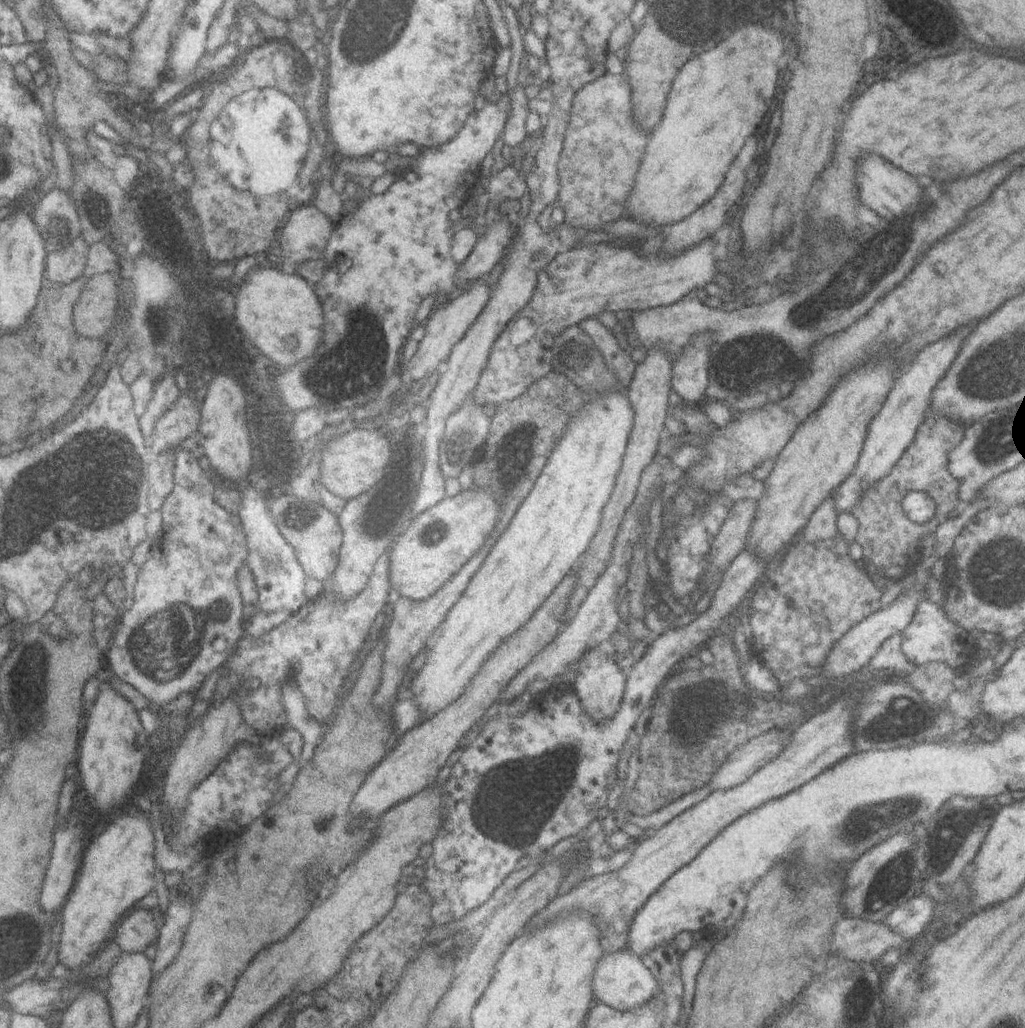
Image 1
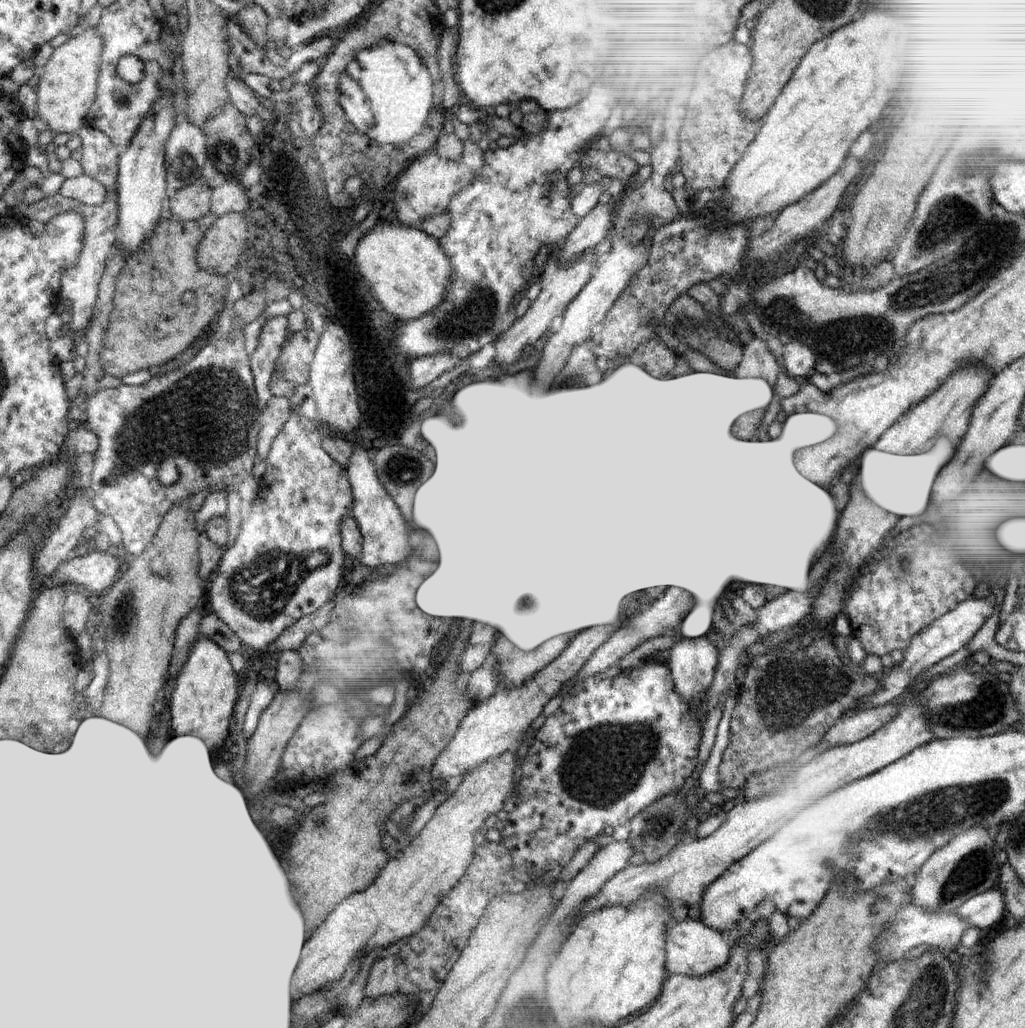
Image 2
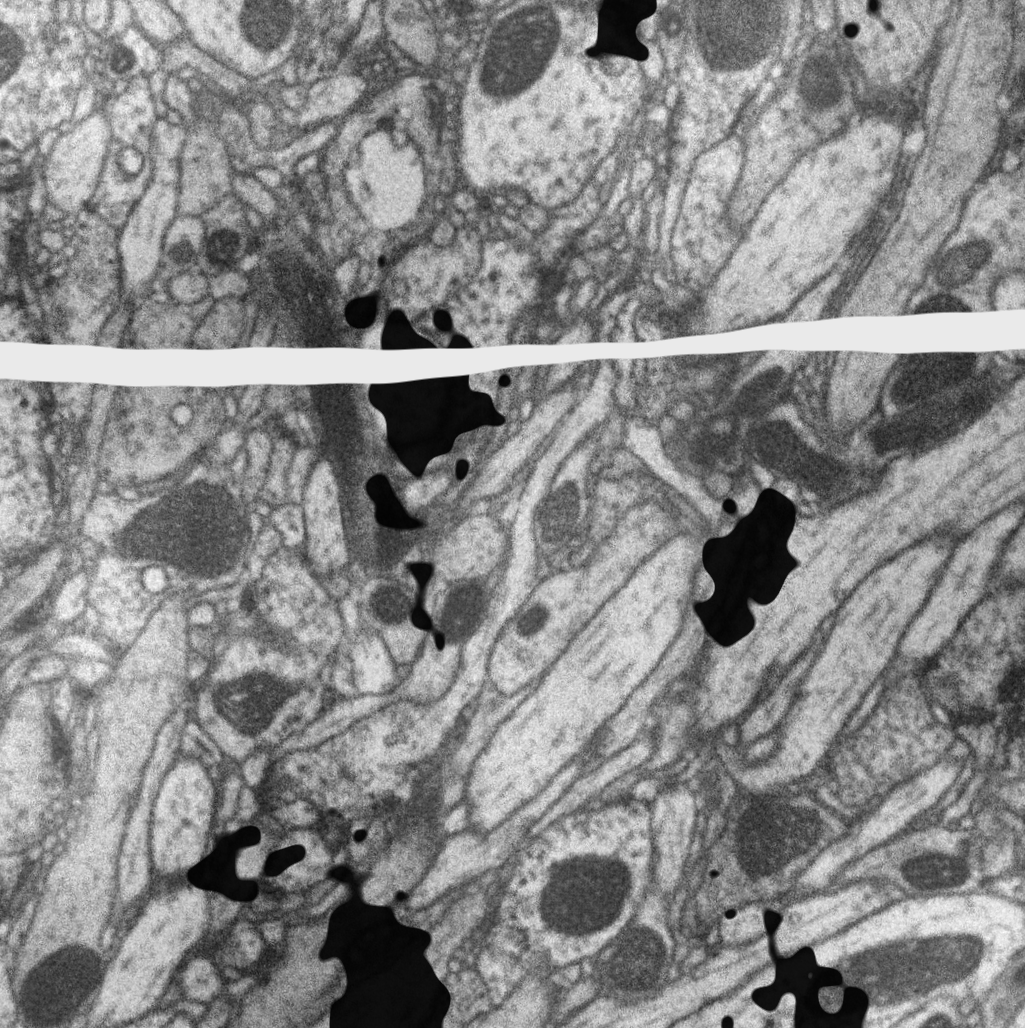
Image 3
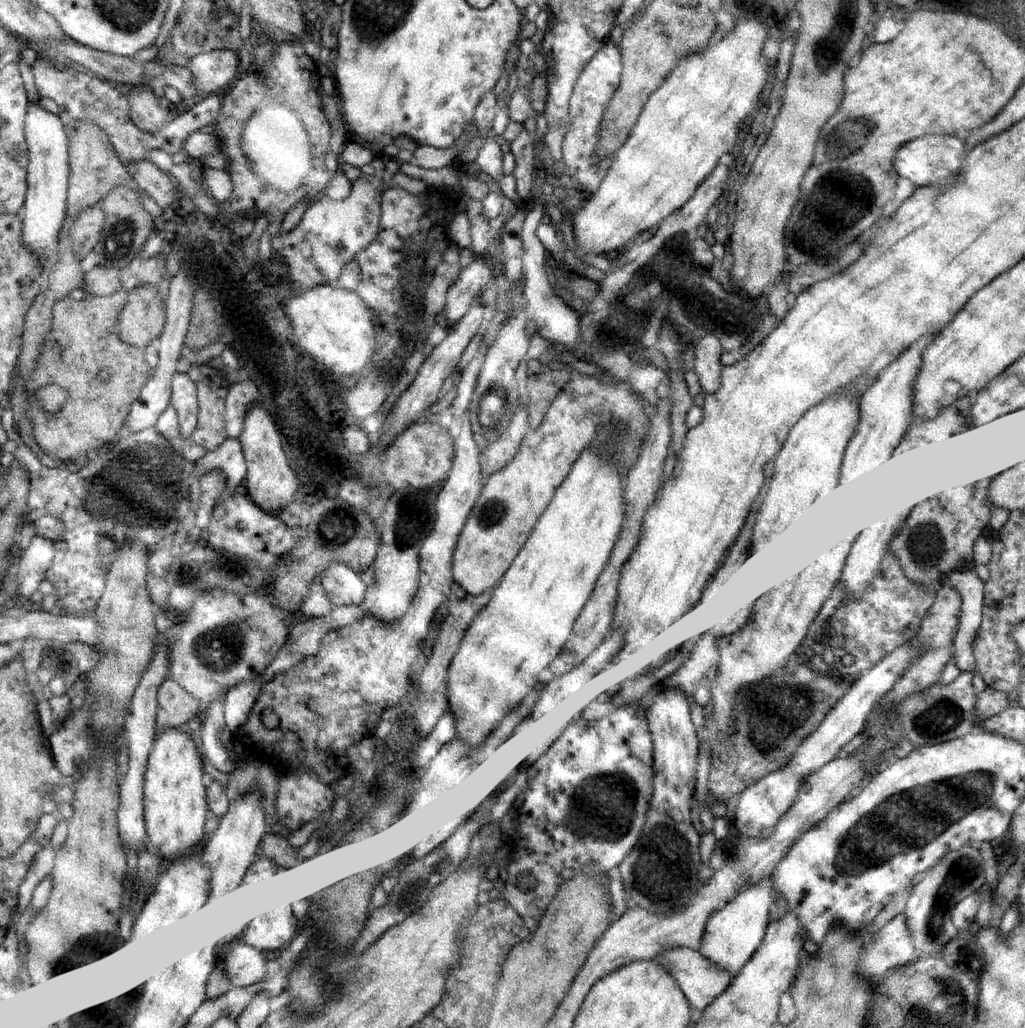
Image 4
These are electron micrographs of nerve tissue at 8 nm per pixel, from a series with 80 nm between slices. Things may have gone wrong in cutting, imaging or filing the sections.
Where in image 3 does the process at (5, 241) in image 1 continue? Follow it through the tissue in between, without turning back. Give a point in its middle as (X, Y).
(141, 240)

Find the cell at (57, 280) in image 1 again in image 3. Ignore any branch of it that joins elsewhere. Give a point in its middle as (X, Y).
(188, 288)

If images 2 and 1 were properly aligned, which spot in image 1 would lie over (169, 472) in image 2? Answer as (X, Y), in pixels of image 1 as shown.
(67, 537)

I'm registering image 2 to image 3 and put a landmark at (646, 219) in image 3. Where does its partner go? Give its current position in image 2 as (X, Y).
(651, 120)

